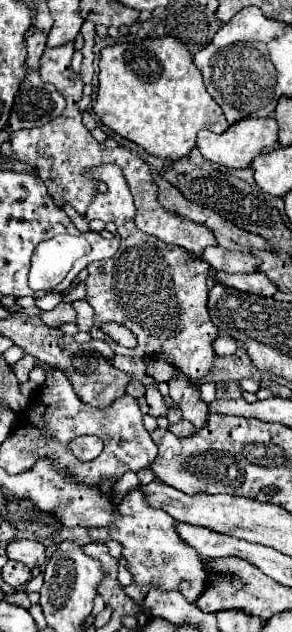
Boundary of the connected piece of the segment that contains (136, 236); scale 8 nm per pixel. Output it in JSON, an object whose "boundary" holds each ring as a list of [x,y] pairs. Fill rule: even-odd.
{"boundary":[[[95,166],[85,169],[85,173],[107,184],[107,192],[97,192],[93,204],[87,208],[85,218],[115,222],[117,234],[121,238],[121,246],[113,258],[87,266],[89,276],[85,280],[85,300],[93,306],[95,328],[103,322],[123,324],[137,336],[137,346],[131,350],[121,348],[101,330],[91,330],[91,338],[105,340],[115,354],[123,356],[165,356],[171,366],[191,380],[207,376],[213,368],[213,340],[219,332],[207,312],[205,278],[211,266],[183,248],[169,246],[137,230],[133,196],[119,166]]]}

